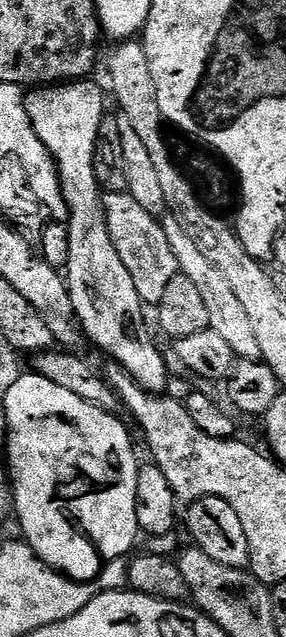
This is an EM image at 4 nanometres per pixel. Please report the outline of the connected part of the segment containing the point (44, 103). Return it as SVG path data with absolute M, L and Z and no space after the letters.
M81 79L33 88L25 96L24 106L38 139L42 139L56 163L60 193L68 208L66 282L79 328L141 388L163 394L168 385L168 367L144 326L146 306L140 300L138 287L134 287L134 279L130 279L130 271L126 271L126 263L122 263L110 239L104 197L94 175L96 140L106 116L104 93L92 79Z

